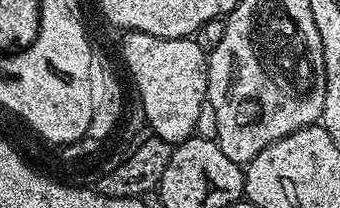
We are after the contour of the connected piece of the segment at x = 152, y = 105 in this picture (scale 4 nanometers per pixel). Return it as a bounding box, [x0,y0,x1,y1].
[120,31,208,147]

